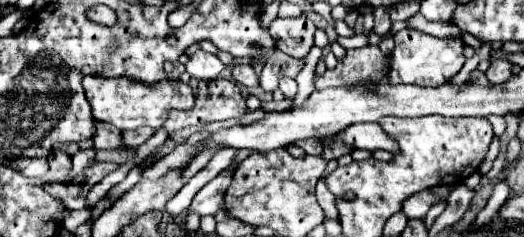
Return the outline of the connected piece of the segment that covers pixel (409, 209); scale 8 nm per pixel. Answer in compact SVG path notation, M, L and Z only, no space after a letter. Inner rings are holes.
M436 186L434 190L418 192L418 194L412 194L410 198L406 198L402 210L408 218L424 218L432 204L436 204L438 200L446 200L446 198L448 198L448 188Z

